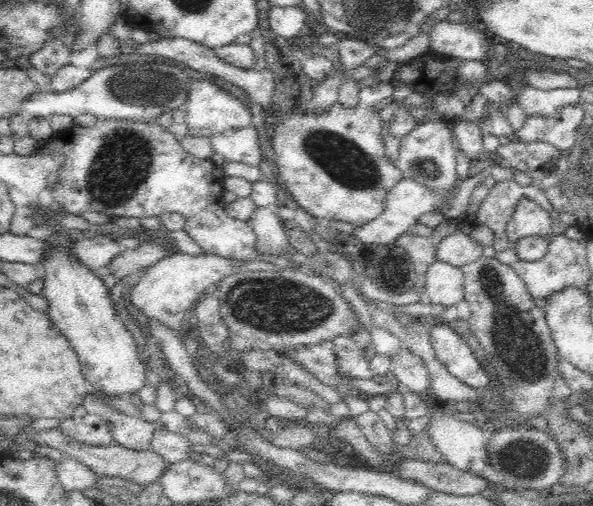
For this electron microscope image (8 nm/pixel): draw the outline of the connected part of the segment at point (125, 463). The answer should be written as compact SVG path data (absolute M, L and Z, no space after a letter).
M51 427L48 430L38 433L34 441L36 444L44 443L45 445L49 445L49 447L60 449L66 457L78 459L95 473L100 473L108 477L124 477L144 486L157 482L159 475L165 471L165 467L168 465L159 454L151 449L134 450L115 443L106 445L105 447L85 446L79 444L79 442L75 442L75 440L69 440L67 436L63 436L59 428Z

